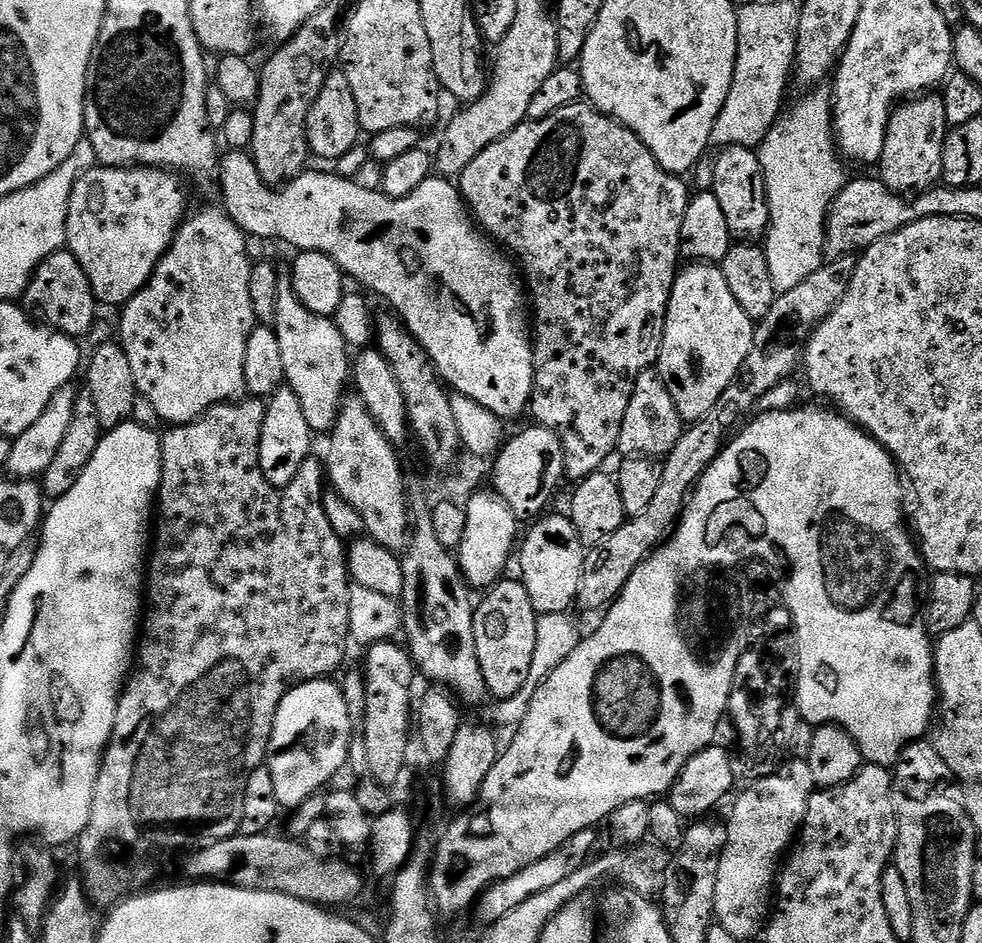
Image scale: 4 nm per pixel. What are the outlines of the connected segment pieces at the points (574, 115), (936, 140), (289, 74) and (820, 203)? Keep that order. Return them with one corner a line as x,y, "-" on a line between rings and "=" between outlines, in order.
587,102
571,104
570,106
562,106
562,110
554,110
554,114
550,114
550,118
542,118
541,120
525,120
523,124
519,124
514,130
510,130
510,134
506,134
502,138
498,138
490,146
486,146
486,150
482,150
482,154
478,154
478,158
474,158
470,162
470,166
466,166
466,170
461,172
458,177
458,187
460,195
464,197
465,204
468,205
469,213
474,217
477,225
497,245
508,244
508,248
513,252
511,255
518,261
519,267
522,269
522,280
526,285
527,291
530,293
530,308
536,311
536,324
534,320
534,339
532,342
532,365
534,366
534,374
532,375
532,399
530,401
530,413
532,412
532,420
537,424
542,424
544,427
554,430
560,439
560,445
564,451
564,476
567,479
572,479
572,482
579,482
587,478
591,472
603,469
605,467
604,459
613,451
617,451
620,443
620,431
622,430
622,418
626,412
628,399
632,393
632,384
636,381
636,375
639,374
645,366
655,365
656,360
660,357
660,347
662,346
662,334
664,333
664,319
668,313
668,299
672,293
672,283
676,281
678,275
678,265
682,260
680,250
680,231
682,230
682,218
686,218
686,206
690,199
690,191
683,184
681,177
674,172
668,172
654,158
654,154
650,154
650,150
642,142
642,138
638,138
638,134
634,134
622,122
618,122
612,116
607,116
605,112
600,112
597,108
593,108
=
928,94
923,98
908,98
892,109
886,130
886,142
878,161
878,179
892,192
919,194
942,180
942,146
950,127
943,99
=
329,2
322,10
310,14
299,30
277,47
280,49
265,62
264,68
259,69
260,89
251,109
254,138
250,155
265,184
280,186
305,171
304,163
310,160
310,153
304,122
314,98
318,98
318,90
322,90
329,72
339,61
341,43
342,12
340,16
336,2
=
812,92
802,97
792,112
785,111
760,143
758,155
772,219
762,247
769,260
774,290
779,294
794,290
798,282
810,278
825,263
824,224
828,207
846,183
845,161
836,146
829,93

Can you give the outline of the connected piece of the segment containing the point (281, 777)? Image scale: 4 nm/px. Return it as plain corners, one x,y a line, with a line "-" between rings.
308,678
289,687
272,717
266,767
272,775
277,805
303,803
331,778
332,772
348,764
350,714
346,714
346,698
342,698
339,683
328,679
332,678

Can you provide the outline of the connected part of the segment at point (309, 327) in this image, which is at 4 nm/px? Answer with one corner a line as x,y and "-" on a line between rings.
281,278
278,282
278,306
274,327
278,334
278,346
282,349
284,384
302,402
302,414
313,433
327,433
340,413
344,382
350,378
350,345
338,334
335,319
314,314
296,297
292,281

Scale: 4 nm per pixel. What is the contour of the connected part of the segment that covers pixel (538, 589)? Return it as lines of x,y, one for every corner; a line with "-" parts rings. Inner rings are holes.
571,515
544,516
524,536
524,545
519,545
519,579
524,581
532,603
537,606
568,606
577,599
580,579
584,573
584,553
582,533
577,530

